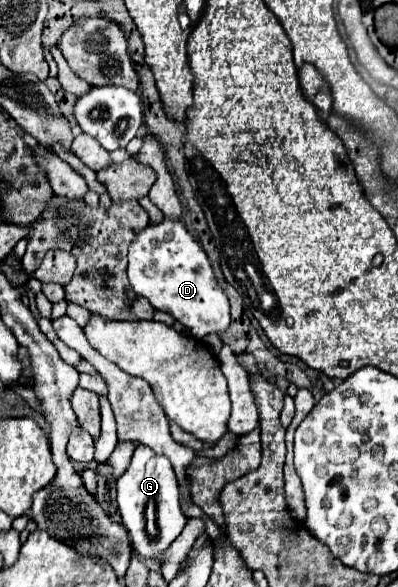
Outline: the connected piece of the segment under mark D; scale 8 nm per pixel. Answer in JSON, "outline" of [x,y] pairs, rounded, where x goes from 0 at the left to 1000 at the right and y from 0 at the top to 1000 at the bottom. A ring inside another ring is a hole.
{"outline":[[[415,370],[399,380],[374,380],[344,400],[324,417],[324,482],[394,530],[430,533],[490,578],[555,567],[575,557],[575,509],[540,475],[520,431],[455,373]]]}

